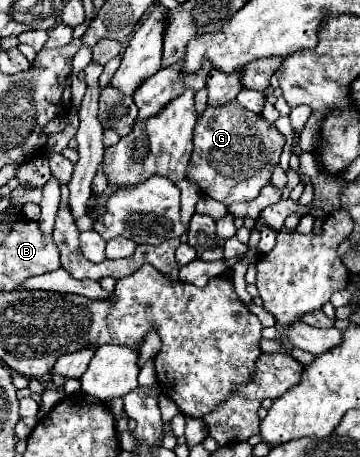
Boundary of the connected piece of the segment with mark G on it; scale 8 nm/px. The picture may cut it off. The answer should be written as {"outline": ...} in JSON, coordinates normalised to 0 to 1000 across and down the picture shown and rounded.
{"outline":[[[622,225],[622,234],[572,230],[539,282],[539,330],[517,387],[539,396],[567,427],[622,449],[650,440],[700,440],[722,427],[722,414],[750,400],[789,317],[794,304],[761,269],[744,269],[728,252],[667,234],[667,225]]]}

